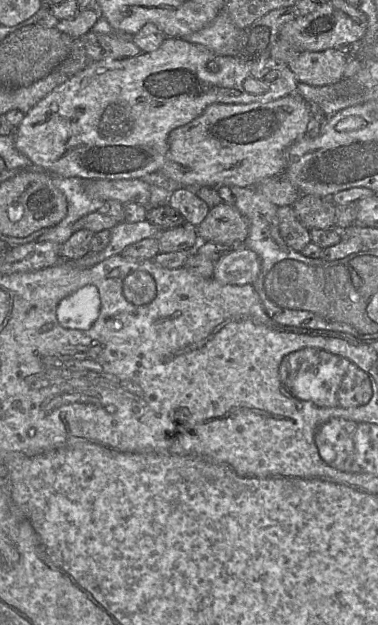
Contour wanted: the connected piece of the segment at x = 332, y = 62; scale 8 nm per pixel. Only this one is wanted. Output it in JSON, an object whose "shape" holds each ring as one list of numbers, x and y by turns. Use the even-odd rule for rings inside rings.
{"shape":[[328,49,320,52,299,51,287,65,299,83,327,86,343,79,347,63,346,55,336,49]]}

